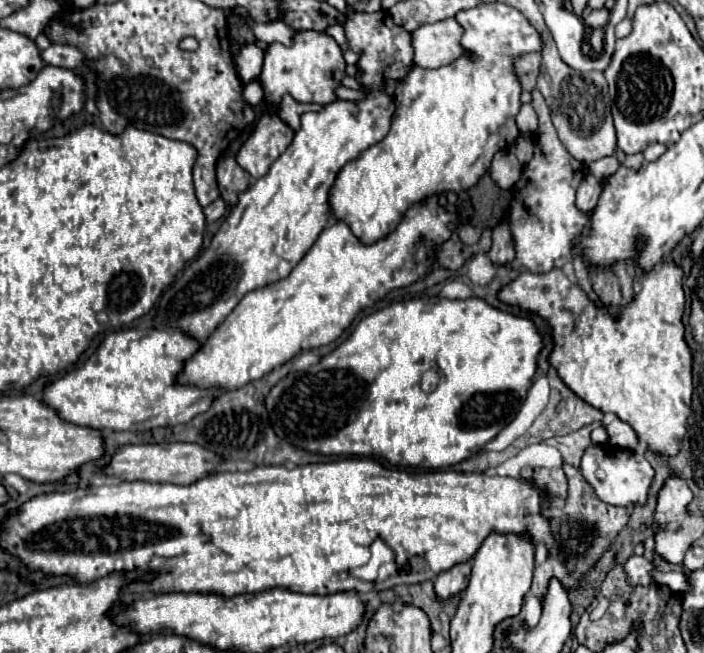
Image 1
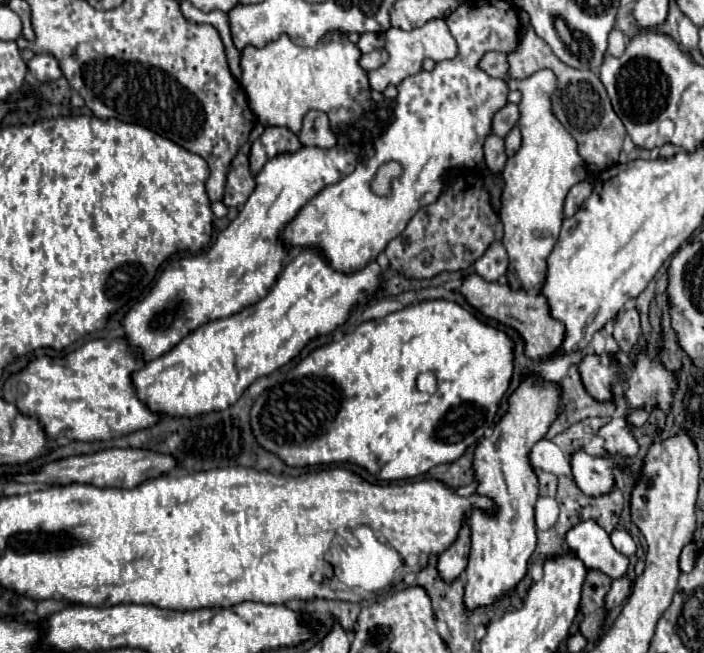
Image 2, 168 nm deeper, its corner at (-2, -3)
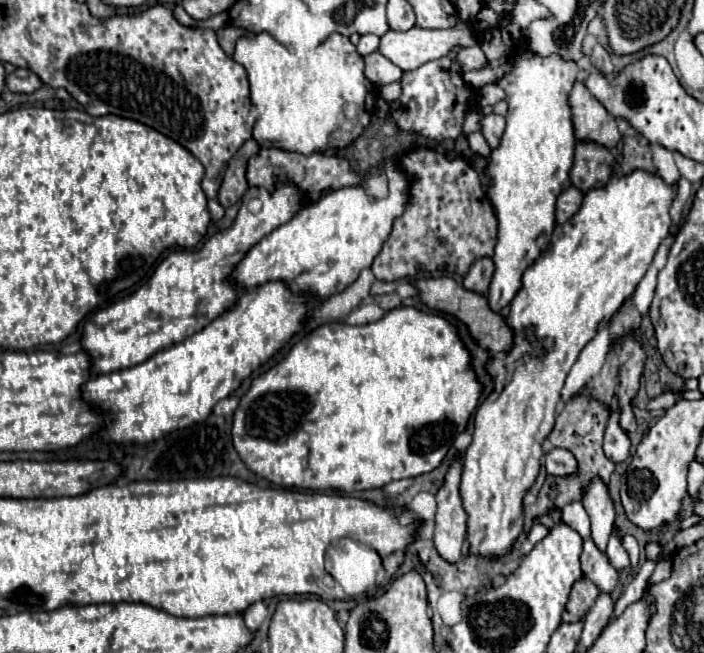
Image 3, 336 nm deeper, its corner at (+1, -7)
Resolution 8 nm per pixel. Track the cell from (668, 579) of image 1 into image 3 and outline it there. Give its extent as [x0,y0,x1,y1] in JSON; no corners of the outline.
[621,535,640,567]

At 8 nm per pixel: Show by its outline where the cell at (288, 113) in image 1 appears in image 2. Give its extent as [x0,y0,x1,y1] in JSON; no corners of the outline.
[299,110,337,148]

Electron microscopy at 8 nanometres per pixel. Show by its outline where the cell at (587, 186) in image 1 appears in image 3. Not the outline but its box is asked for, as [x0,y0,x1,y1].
[556,186,582,224]

